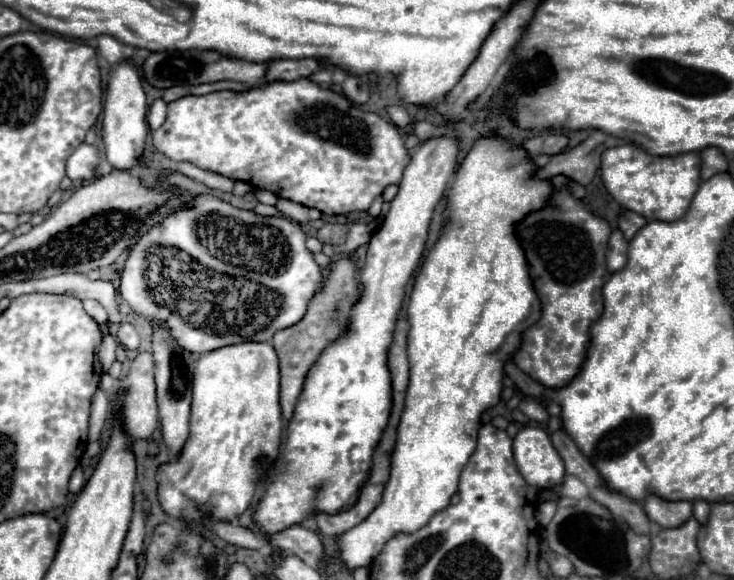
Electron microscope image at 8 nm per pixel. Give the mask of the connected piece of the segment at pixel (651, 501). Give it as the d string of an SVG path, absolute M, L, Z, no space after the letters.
M649 493L645 497L643 509L645 509L647 517L651 521L659 523L661 527L679 527L693 513L691 501L667 501L655 493Z

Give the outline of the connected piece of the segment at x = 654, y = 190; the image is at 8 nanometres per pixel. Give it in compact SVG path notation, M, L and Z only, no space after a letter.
M625 143L603 153L600 170L607 191L625 209L643 215L647 221L677 221L685 215L699 189L699 165L701 159L697 153L655 157L635 143Z

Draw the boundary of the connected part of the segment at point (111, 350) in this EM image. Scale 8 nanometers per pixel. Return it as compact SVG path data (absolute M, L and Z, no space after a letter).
M113 337L103 339L103 347L99 351L99 359L103 365L111 365L115 361L115 347L117 347L117 343Z

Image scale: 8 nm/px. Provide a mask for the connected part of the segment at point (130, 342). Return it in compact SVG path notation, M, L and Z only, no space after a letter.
M121 323L117 329L117 341L125 345L127 349L137 349L139 347L139 333L131 323Z

